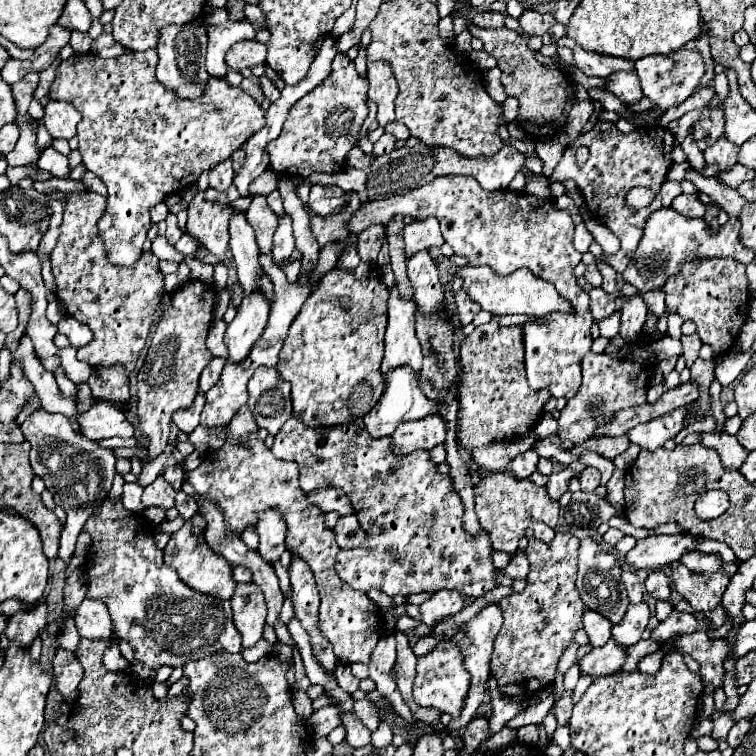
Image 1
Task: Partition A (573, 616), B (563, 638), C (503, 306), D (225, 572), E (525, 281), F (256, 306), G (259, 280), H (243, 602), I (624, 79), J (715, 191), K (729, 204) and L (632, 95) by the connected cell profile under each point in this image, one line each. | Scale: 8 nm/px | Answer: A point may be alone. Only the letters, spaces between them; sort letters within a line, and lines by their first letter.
A B
C E
D
F
G
H
I L
J K

